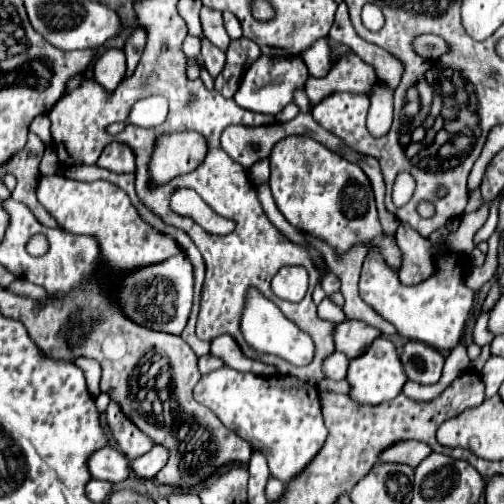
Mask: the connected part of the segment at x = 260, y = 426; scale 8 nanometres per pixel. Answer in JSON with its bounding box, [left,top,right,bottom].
[195,365,327,483]

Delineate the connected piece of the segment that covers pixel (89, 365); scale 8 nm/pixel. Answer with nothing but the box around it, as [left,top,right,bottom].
[75,359,101,397]

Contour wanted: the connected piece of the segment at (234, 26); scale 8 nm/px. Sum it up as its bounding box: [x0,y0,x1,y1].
[223,11,241,39]

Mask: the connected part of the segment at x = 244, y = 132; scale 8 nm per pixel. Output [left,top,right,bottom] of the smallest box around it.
[221,113,323,167]

